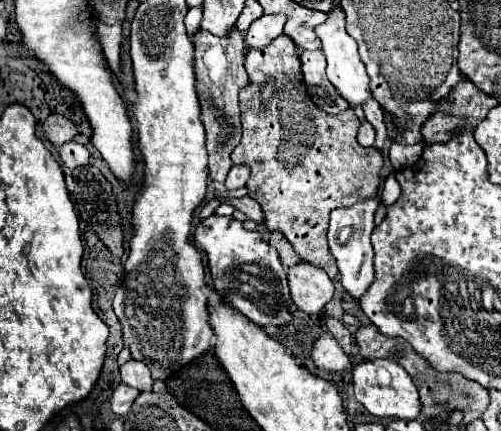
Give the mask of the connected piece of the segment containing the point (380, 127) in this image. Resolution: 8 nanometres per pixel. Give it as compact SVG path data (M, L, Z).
M375 99L367 101L367 105L363 105L363 109L365 109L367 121L369 121L371 125L375 123L375 127L377 127L375 147L377 147L377 149L383 149L383 141L385 141L385 137L387 137L387 129L385 129L385 123L383 123L383 109L379 107L379 103L377 103Z

